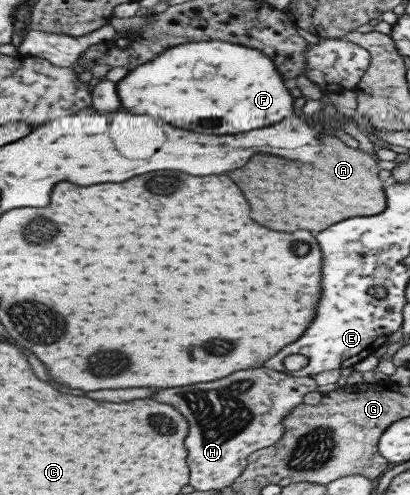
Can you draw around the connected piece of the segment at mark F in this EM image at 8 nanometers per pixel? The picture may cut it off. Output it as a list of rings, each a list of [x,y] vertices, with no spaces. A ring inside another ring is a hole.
[[[208,40],[174,46],[162,56],[136,66],[116,82],[116,94],[130,114],[146,114],[176,128],[220,136],[266,128],[288,116],[293,104],[289,84],[262,52]]]

